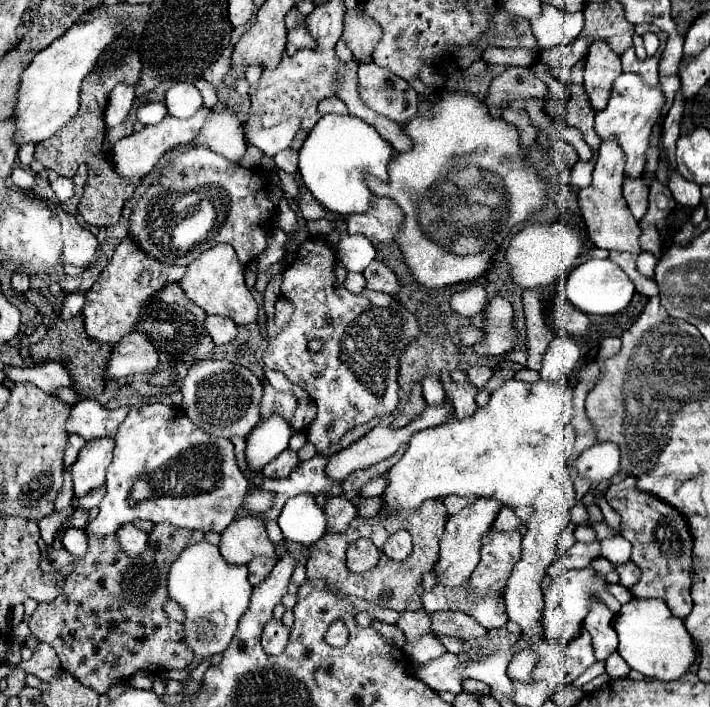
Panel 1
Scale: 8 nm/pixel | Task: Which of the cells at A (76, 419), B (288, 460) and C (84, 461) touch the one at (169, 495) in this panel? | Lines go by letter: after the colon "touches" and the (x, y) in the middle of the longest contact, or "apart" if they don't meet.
A: touches (121, 423)
B: apart
C: touches (110, 462)

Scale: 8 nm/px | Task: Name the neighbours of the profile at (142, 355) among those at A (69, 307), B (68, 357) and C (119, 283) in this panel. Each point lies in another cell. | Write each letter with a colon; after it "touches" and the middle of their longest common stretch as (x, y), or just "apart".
A: apart
B: touches (107, 363)
C: touches (124, 336)

